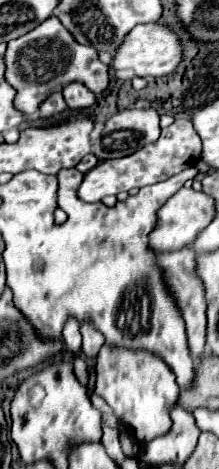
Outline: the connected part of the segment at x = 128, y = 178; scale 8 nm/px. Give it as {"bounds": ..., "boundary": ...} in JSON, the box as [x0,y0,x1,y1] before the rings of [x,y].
{"bounds":[78,119,202,203],"boundary":[[[176,119],[170,127],[162,129],[162,135],[158,137],[158,141],[134,151],[132,155],[126,155],[120,159],[108,159],[104,163],[98,163],[94,169],[90,169],[78,187],[78,197],[86,203],[96,203],[96,201],[102,201],[106,195],[118,195],[134,187],[160,183],[180,173],[182,169],[196,165],[196,161],[200,159],[200,153],[202,153],[202,143],[198,133],[192,127],[192,121]]]}

